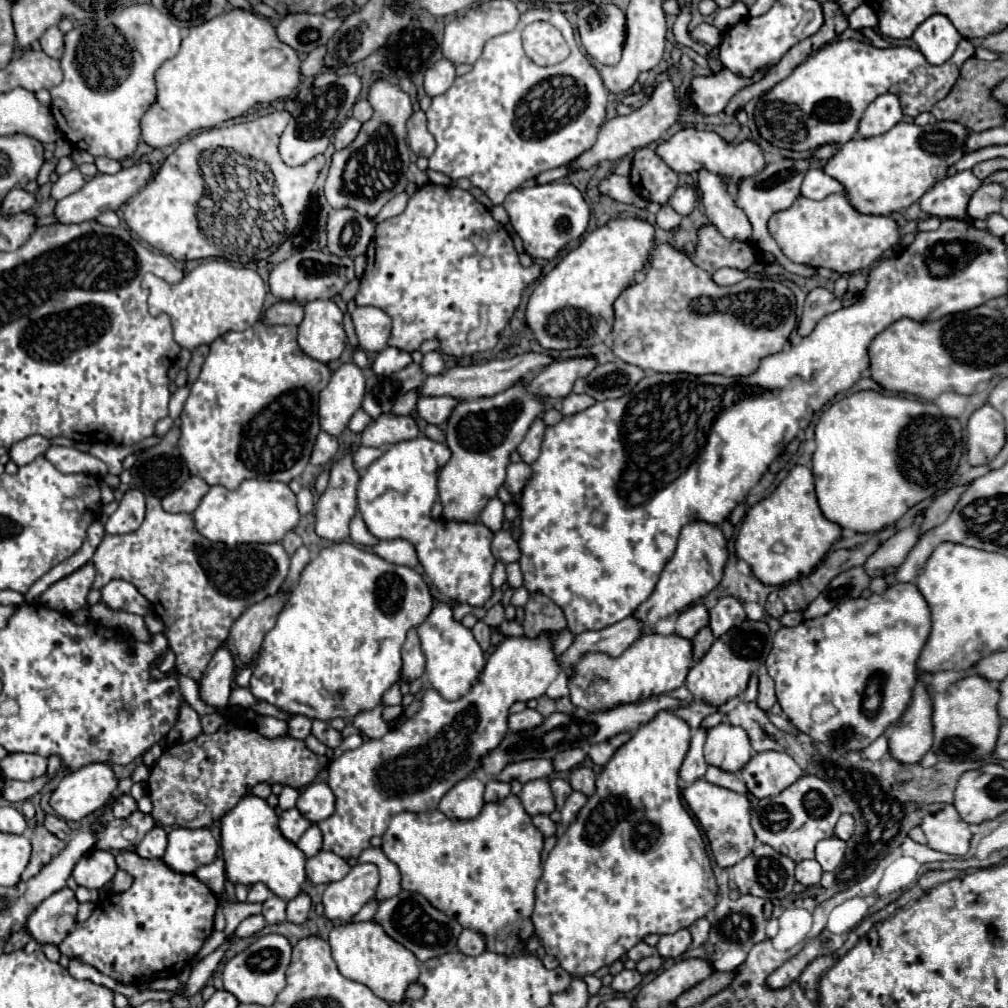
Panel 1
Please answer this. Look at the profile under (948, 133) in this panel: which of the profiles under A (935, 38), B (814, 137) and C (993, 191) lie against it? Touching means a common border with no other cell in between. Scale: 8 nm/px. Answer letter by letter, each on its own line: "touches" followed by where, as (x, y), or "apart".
A: apart
B: touches (847, 141)
C: apart

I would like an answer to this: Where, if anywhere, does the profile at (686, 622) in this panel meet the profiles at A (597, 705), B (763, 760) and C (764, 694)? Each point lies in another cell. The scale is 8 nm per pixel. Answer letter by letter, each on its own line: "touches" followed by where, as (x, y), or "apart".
A: touches (682, 636)
B: apart
C: apart

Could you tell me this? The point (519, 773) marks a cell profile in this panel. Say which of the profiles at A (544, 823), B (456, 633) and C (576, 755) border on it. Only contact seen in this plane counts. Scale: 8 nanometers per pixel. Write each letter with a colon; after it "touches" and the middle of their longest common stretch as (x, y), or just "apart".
A: apart
B: apart
C: touches (552, 767)

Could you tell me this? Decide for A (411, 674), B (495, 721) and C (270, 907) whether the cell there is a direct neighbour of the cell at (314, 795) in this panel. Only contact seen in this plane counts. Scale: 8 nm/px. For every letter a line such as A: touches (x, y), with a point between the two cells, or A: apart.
A: apart
B: touches (334, 801)
C: apart

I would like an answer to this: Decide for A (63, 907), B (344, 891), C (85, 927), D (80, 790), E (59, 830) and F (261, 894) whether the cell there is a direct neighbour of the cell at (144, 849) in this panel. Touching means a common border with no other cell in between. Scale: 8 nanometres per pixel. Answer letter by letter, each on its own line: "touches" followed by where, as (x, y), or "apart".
A: apart
B: apart
C: touches (145, 857)
D: apart
E: apart
F: apart

